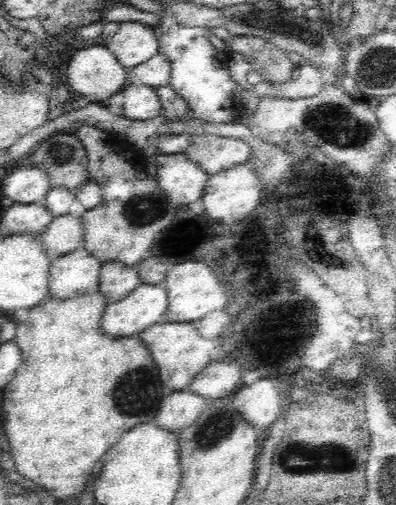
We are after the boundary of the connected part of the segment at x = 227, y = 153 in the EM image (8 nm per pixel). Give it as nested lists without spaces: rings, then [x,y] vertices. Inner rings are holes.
[[[193,134],[184,152],[203,171],[212,175],[232,166],[247,163],[251,147],[238,138],[214,134]]]

